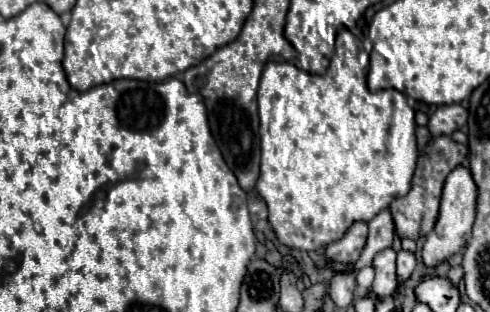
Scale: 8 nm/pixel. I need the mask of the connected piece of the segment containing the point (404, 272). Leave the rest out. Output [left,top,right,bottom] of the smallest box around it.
[394,250,416,296]

